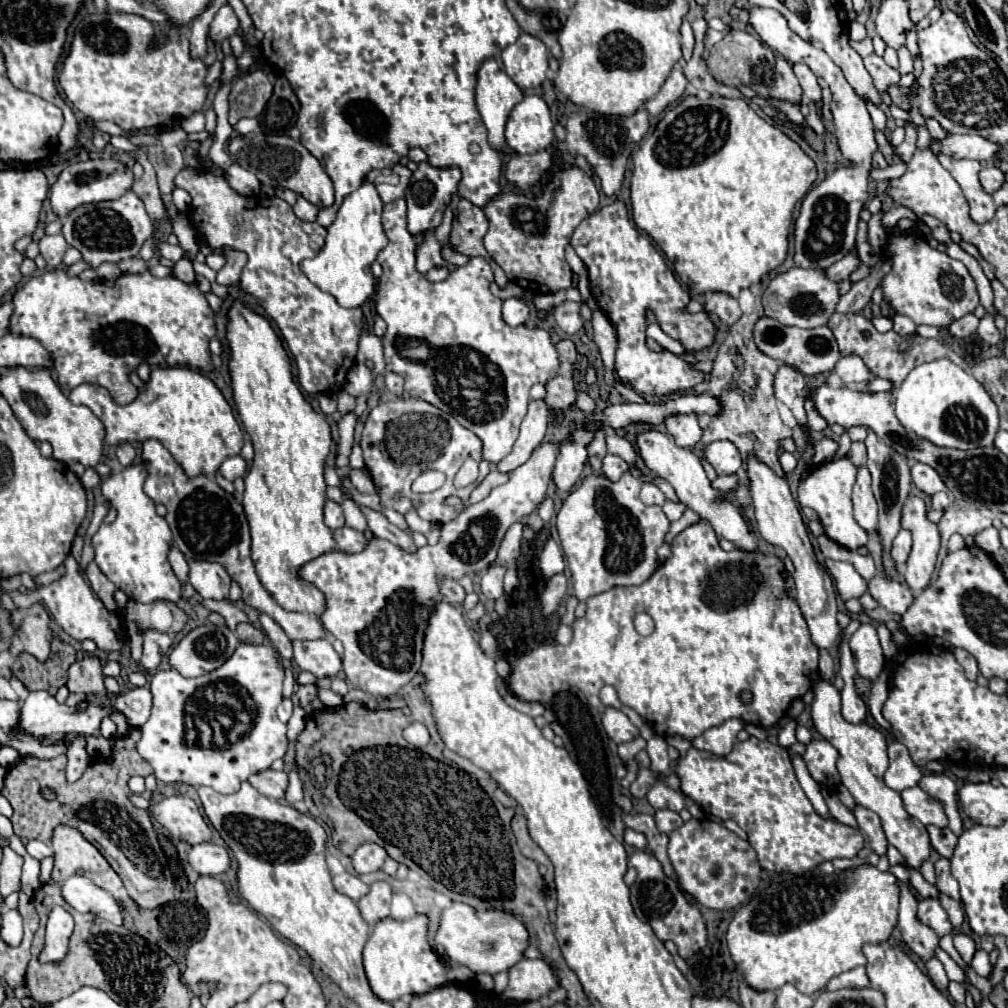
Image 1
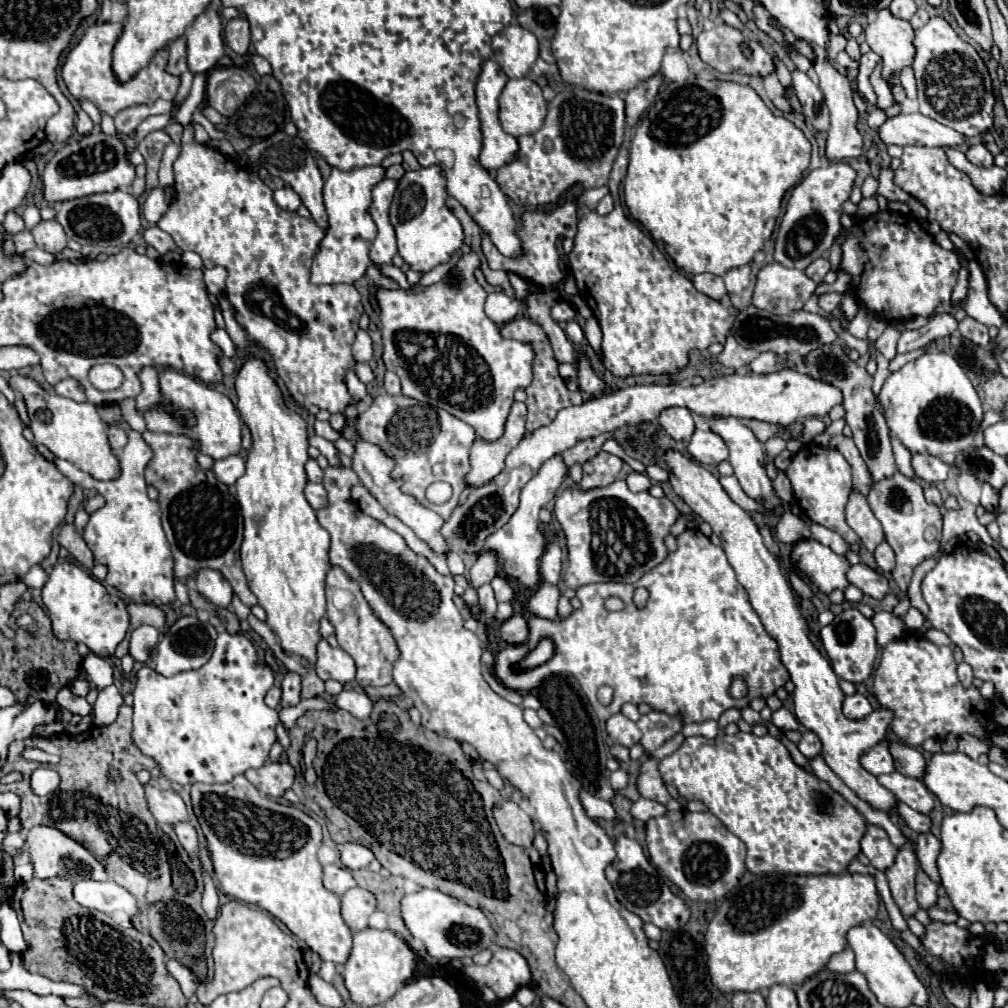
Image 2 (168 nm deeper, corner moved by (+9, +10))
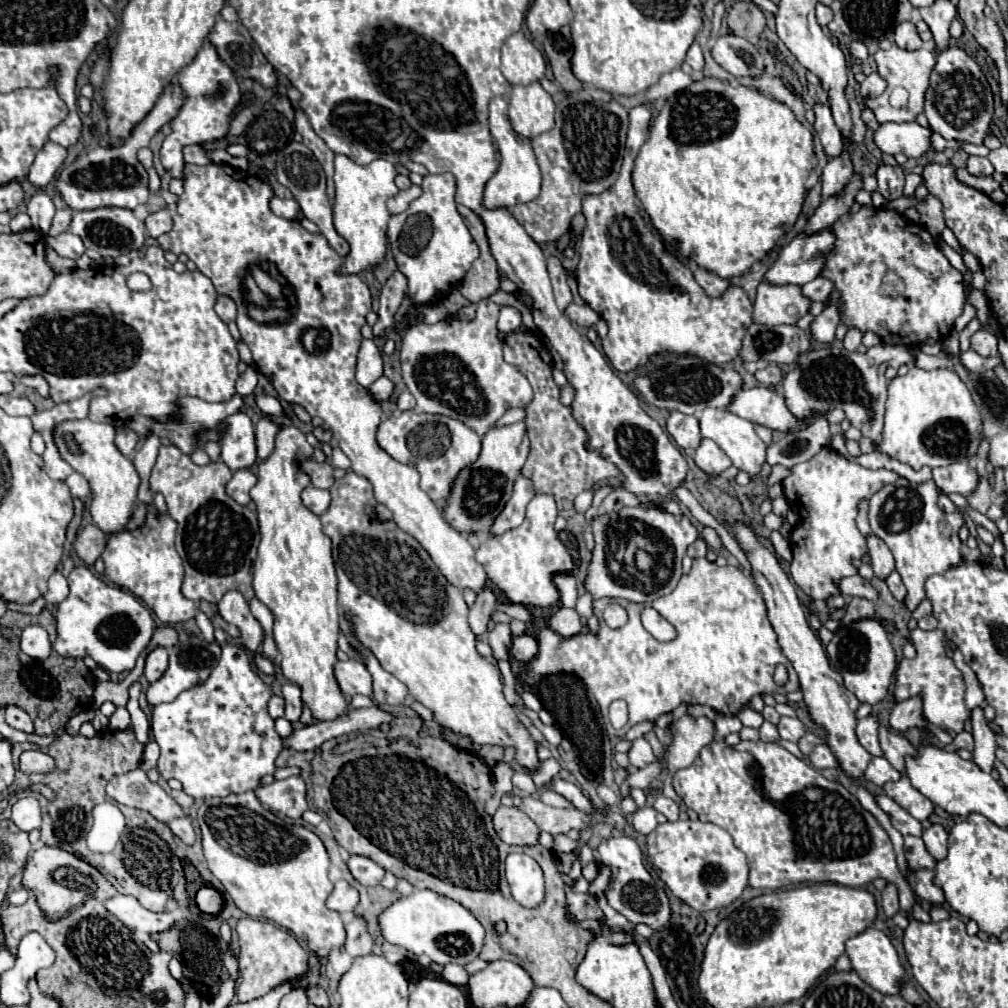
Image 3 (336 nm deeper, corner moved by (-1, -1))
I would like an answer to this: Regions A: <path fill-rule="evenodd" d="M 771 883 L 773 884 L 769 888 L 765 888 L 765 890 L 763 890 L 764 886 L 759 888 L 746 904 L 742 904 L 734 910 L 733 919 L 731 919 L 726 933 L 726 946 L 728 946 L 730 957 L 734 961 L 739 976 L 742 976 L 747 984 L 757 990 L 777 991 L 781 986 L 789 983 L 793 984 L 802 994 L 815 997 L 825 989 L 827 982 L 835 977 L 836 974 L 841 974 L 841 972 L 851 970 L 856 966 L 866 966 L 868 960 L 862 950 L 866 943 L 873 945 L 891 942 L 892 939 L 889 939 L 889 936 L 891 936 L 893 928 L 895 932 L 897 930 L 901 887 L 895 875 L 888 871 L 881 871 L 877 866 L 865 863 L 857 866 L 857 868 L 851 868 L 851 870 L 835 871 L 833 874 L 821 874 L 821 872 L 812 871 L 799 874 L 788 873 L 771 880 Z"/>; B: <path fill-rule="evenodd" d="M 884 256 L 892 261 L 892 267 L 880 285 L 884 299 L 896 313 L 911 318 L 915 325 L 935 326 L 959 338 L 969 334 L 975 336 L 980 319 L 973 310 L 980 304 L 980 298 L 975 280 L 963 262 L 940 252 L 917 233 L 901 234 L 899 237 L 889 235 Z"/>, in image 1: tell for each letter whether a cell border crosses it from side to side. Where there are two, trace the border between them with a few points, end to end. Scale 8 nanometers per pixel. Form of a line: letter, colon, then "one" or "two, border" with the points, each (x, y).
A: one
B: two, border (972, 312), (965, 313), (955, 319), (946, 331)

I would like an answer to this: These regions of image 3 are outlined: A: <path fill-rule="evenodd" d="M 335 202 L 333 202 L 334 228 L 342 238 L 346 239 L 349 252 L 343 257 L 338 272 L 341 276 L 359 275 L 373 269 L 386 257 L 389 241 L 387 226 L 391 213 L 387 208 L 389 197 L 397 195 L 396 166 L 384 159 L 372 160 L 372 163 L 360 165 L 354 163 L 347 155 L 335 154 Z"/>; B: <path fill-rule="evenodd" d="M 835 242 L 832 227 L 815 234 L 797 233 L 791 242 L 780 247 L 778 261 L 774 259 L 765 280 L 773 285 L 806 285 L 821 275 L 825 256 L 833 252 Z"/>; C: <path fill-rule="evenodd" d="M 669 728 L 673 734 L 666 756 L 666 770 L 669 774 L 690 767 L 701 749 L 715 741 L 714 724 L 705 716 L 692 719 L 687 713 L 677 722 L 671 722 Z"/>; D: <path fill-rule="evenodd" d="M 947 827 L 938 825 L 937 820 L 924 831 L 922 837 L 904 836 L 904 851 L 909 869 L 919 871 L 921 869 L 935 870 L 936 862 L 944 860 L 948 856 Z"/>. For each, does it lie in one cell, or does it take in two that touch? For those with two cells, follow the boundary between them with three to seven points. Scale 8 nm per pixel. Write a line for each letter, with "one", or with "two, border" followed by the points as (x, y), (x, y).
A: one
B: one
C: one
D: two, border (922, 838), (925, 849), (937, 861)

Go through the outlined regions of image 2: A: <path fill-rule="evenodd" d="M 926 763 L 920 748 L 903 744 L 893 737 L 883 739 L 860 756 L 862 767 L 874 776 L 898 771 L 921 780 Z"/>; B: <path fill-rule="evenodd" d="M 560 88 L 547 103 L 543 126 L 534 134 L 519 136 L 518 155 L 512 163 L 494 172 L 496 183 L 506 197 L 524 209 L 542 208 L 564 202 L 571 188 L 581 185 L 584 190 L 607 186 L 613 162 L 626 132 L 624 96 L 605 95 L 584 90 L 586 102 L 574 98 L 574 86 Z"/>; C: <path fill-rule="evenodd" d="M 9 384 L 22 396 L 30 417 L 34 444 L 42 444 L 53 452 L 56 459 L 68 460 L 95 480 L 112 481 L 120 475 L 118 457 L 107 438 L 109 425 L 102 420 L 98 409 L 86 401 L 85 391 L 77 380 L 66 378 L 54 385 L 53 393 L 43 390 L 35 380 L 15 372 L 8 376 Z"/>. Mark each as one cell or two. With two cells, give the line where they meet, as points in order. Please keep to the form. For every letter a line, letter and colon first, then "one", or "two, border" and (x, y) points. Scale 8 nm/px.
A: two, border (888, 739), (889, 754), (893, 759), (895, 770)
B: one
C: two, border (53, 393), (81, 402), (85, 401)

